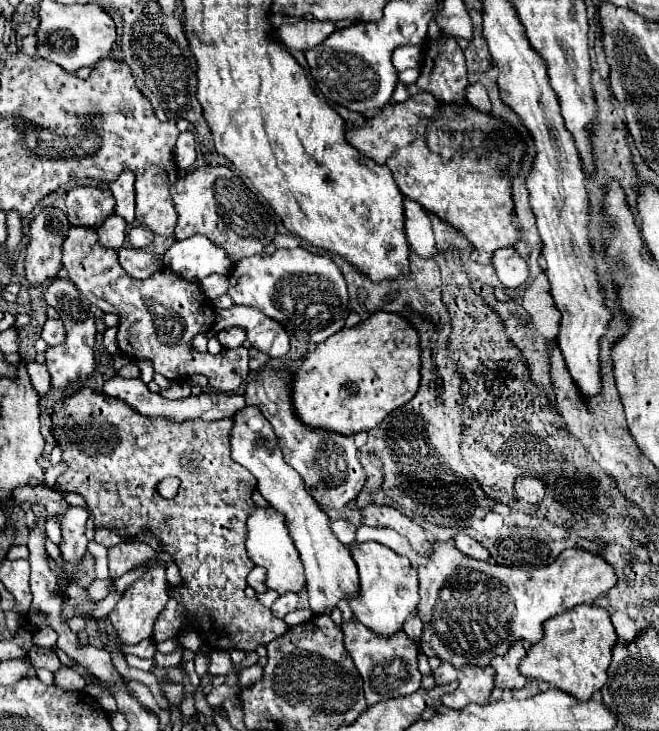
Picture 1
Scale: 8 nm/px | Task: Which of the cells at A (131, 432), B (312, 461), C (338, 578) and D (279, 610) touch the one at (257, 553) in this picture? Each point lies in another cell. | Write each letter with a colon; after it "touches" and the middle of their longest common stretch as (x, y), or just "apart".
A: touches (245, 538)
B: apart
C: touches (293, 541)
D: touches (289, 592)

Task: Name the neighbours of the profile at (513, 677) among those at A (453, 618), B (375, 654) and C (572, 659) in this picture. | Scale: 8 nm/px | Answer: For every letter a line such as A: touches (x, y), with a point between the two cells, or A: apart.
A: touches (507, 650)
B: apart
C: touches (519, 662)

